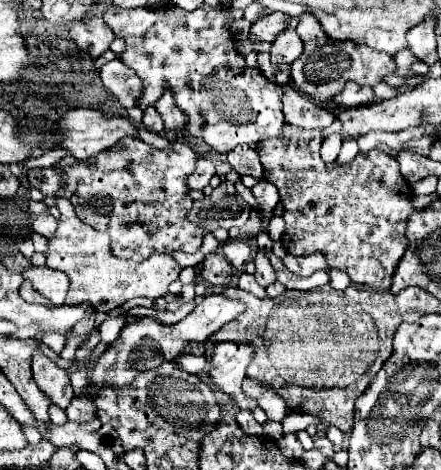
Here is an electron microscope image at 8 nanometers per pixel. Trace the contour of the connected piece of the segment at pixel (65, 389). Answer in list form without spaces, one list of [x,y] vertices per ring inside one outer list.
[[[41,349],[33,353],[33,377],[41,391],[49,395],[51,403],[55,403],[61,409],[67,409],[67,405],[73,399],[73,389],[69,381],[69,373],[61,369],[57,363],[53,363]]]

